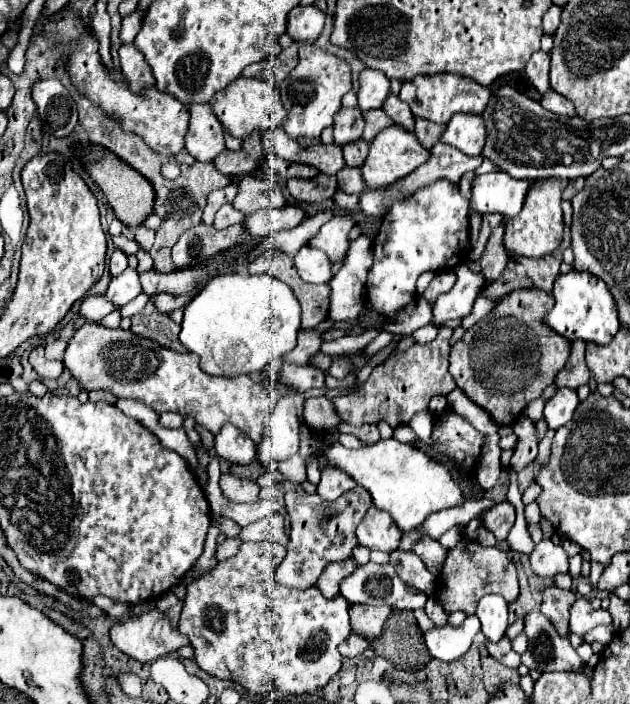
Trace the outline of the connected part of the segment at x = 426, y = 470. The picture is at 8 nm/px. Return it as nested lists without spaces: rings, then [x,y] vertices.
[[[302,428],[298,452],[306,462],[308,458],[316,458],[320,470],[326,470],[332,466],[346,472],[358,486],[368,490],[372,504],[378,510],[388,512],[394,524],[404,532],[422,524],[428,514],[444,510],[444,508],[452,508],[464,502],[458,482],[442,464],[438,464],[434,458],[430,460],[428,454],[416,450],[414,446],[402,444],[394,438],[380,440],[372,446],[362,446],[358,450],[350,450],[338,442],[336,430],[318,432],[318,430]]]

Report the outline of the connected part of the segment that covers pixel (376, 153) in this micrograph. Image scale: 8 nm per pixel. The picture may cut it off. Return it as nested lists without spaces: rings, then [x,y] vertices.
[[[392,124],[388,128],[380,130],[374,136],[374,140],[370,142],[368,158],[362,164],[362,180],[372,190],[374,188],[382,188],[382,186],[388,186],[392,182],[396,182],[396,180],[412,174],[426,160],[428,160],[428,150],[424,150],[424,146],[420,146],[418,138],[412,132],[408,132],[408,130]]]

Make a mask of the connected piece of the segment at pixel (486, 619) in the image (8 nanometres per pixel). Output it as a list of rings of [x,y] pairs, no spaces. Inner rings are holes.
[[[488,594],[478,602],[476,616],[482,622],[482,632],[490,642],[498,642],[508,628],[508,602],[498,594]]]

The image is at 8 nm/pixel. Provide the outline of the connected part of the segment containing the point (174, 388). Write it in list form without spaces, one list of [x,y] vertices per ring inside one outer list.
[[[94,322],[76,330],[62,362],[86,392],[104,390],[112,392],[116,398],[144,402],[154,412],[176,412],[184,418],[192,416],[196,424],[204,426],[214,436],[224,424],[232,424],[252,438],[254,444],[260,444],[264,434],[262,422],[268,422],[272,408],[276,406],[274,396],[264,394],[264,386],[250,376],[208,376],[200,370],[200,358],[192,352],[180,354],[134,332],[124,332],[120,328],[110,330]]]

